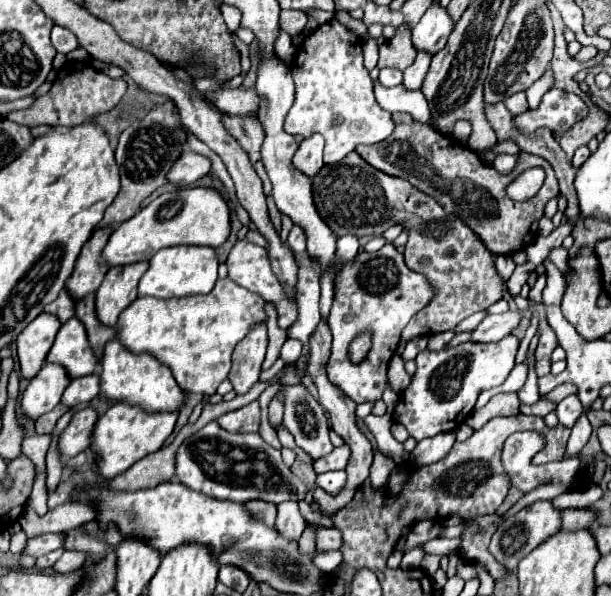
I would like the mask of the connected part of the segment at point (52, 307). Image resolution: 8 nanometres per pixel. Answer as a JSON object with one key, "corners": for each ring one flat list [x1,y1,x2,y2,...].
{"corners":[[62,289,60,295,58,295,58,299,52,301,52,303,48,303,44,307,44,311,54,313,62,323,66,323,74,315,74,297,66,289]]}

